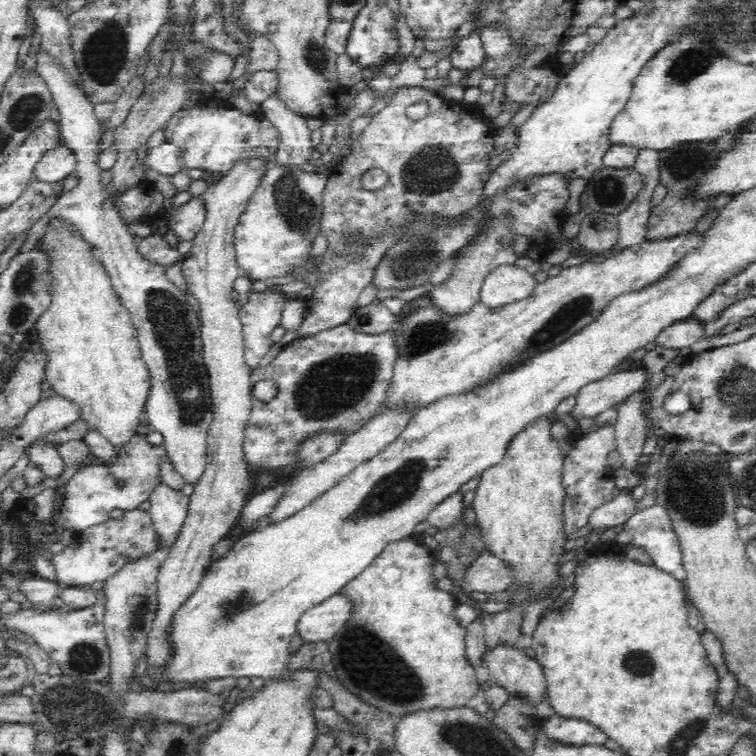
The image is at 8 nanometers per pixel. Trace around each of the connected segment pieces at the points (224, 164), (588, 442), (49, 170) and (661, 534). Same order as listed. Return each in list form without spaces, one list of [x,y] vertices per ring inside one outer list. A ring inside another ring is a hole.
[[[222,90],[214,92],[199,91],[194,94],[194,100],[176,117],[173,117],[166,127],[167,142],[182,147],[184,164],[188,168],[224,172],[242,153],[249,153],[256,144],[262,144],[258,151],[262,153],[276,152],[276,128],[268,119],[256,122],[236,109],[228,98],[222,97]]]
[[[606,420],[594,431],[581,433],[574,439],[572,446],[563,452],[563,484],[565,498],[562,507],[562,529],[568,536],[578,531],[586,524],[586,518],[608,502],[614,501],[621,490],[612,481],[612,478],[604,478],[602,472],[607,468],[607,458],[612,452],[618,451],[616,440],[616,427],[614,422]]]
[[[60,144],[42,155],[36,164],[34,175],[42,180],[59,181],[73,173],[76,161],[73,151]]]
[[[655,504],[649,506],[642,512],[635,512],[631,518],[625,523],[625,529],[617,535],[618,542],[630,541],[646,547],[651,562],[660,570],[671,574],[676,580],[685,579],[685,570],[681,563],[681,554],[678,546],[676,535],[672,533],[668,517],[664,513],[664,508],[660,508]]]

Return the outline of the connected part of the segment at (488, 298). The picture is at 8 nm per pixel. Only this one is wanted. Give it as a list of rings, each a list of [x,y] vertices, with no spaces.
[[[511,262],[496,264],[481,278],[479,299],[487,305],[497,305],[529,295],[536,280],[522,266]]]

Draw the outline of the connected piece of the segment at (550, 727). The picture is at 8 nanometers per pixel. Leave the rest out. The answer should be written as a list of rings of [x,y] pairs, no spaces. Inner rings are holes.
[[[556,713],[544,720],[546,731],[553,738],[571,744],[600,744],[605,745],[611,737],[598,726],[586,719],[579,719]]]

